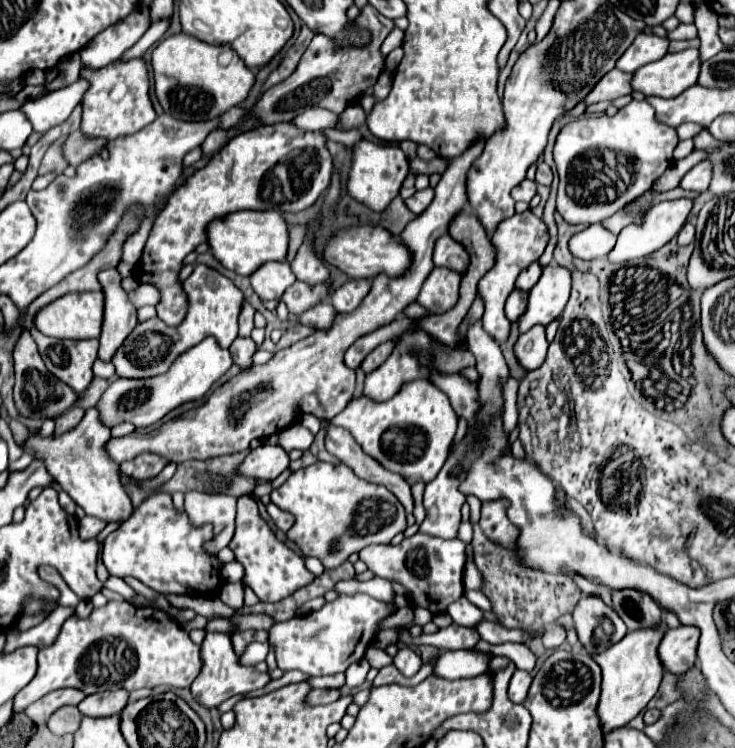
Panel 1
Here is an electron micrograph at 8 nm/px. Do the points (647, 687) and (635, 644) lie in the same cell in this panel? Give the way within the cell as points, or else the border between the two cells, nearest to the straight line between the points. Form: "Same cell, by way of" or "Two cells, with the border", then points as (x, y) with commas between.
Same cell, by way of (648, 666)

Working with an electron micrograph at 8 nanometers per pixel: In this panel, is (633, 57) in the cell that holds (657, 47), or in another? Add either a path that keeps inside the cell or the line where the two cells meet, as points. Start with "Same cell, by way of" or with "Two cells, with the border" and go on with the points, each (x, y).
Same cell, by way of (646, 57)

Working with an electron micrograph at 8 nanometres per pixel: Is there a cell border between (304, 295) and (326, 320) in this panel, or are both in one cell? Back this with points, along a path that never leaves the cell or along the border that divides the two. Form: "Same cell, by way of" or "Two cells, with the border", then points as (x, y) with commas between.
Two cells, with the border (294, 318), (298, 317), (299, 315), (302, 315), (306, 310), (309, 310), (312, 306), (318, 305), (321, 301), (325, 301), (325, 299), (330, 298)

